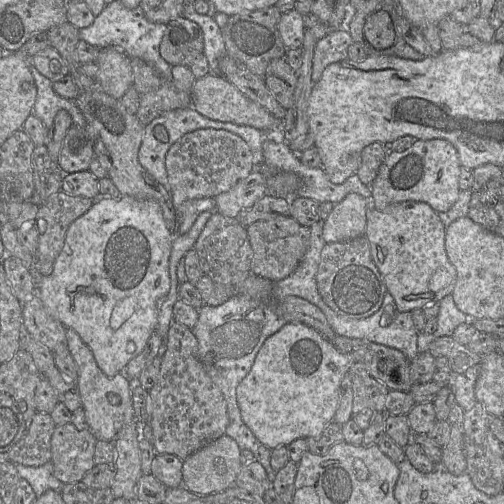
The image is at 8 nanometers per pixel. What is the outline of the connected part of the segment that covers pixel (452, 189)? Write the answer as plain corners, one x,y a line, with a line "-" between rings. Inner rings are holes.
418,139
404,151
388,147
388,155
370,184
372,204
376,209
385,209
404,201
420,201
429,204
435,212
446,212
459,196
460,168
457,150
445,139

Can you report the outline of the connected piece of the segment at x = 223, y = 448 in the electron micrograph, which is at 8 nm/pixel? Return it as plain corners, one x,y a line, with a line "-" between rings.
227,435
221,436
183,461
183,486
198,495
218,493
227,488
236,487
235,481
242,468
240,456
241,449
237,442

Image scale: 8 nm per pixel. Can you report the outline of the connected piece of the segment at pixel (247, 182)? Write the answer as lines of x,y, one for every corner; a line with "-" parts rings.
254,169
248,177
239,180
229,191
214,197
216,212
226,217
236,218
242,210
252,207
266,193
266,175

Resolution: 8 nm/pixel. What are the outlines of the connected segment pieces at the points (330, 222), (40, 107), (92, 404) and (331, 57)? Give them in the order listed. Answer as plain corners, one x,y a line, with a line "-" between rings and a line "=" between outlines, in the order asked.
349,193
335,204
325,220
322,235
326,243
348,241
365,235
368,199
=
30,60
30,71
37,88
33,114
39,118
49,130
58,111
66,110
72,119
72,126
85,129
85,119
74,101
59,96
52,87
52,82
42,75
=
73,329
66,330
66,337
67,348
77,365
77,385
89,430
97,440
113,443
124,424
137,422
132,405
132,387
136,382
131,382
124,373
106,376
98,367
91,349
=
346,29
334,30
316,42
312,59
313,83
320,80
328,65
348,59
348,48
353,42

